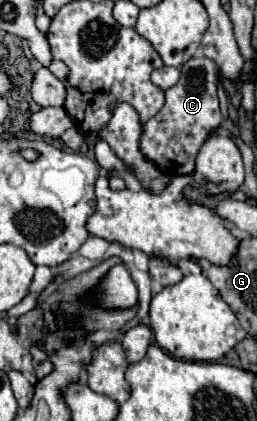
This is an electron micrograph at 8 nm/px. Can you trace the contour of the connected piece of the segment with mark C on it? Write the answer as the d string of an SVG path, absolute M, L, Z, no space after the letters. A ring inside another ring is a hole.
M192 57L182 65L180 81L166 89L164 107L144 123L144 133L140 141L142 153L158 165L160 171L174 175L194 173L194 157L200 145L214 133L214 129L222 123L218 97L216 97L216 83L220 71L208 57Z

